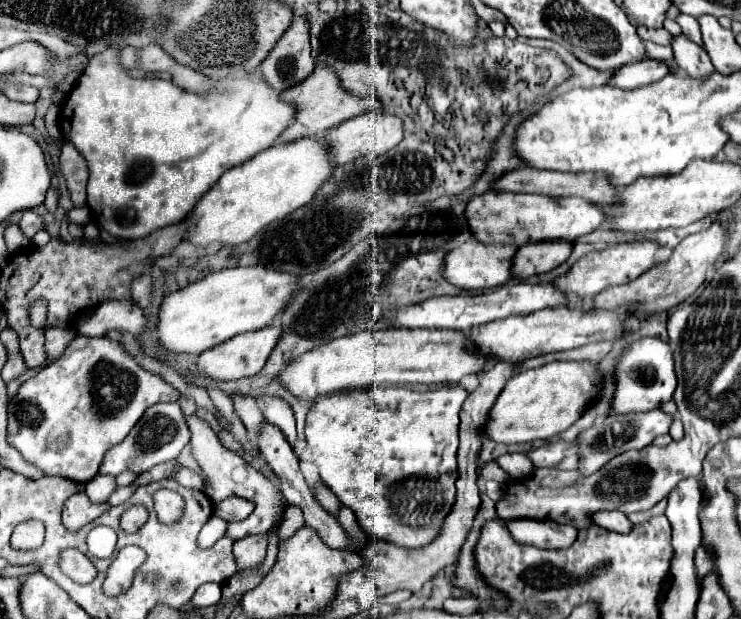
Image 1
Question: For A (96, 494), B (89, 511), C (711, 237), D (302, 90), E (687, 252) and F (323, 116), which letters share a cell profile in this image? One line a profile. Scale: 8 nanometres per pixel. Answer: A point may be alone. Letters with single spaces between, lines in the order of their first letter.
A
B
C E
D F

